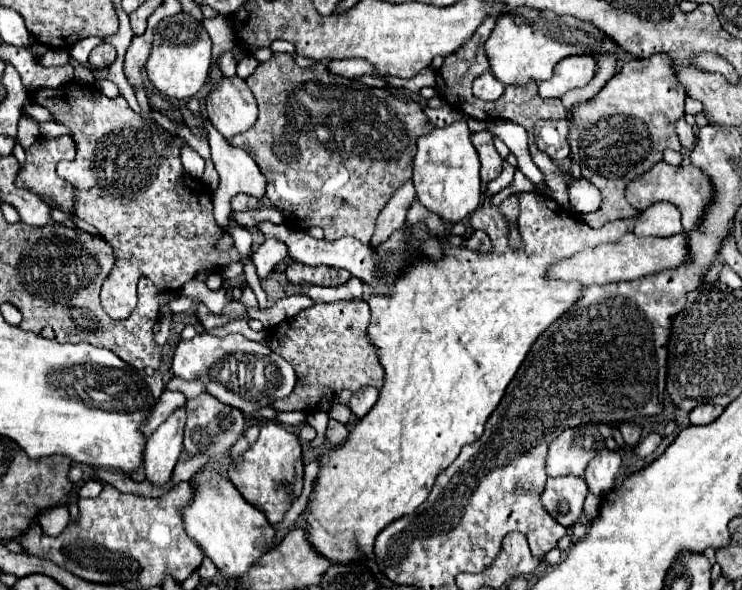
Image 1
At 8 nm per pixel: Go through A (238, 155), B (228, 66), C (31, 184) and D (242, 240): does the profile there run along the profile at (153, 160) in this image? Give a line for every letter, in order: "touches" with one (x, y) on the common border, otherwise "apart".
A: touches (219, 226)
B: apart
C: touches (64, 178)
D: touches (238, 252)

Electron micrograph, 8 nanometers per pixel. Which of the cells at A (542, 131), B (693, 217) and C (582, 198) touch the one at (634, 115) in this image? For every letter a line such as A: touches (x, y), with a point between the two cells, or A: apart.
A: touches (567, 136)
B: touches (633, 181)
C: touches (598, 189)

